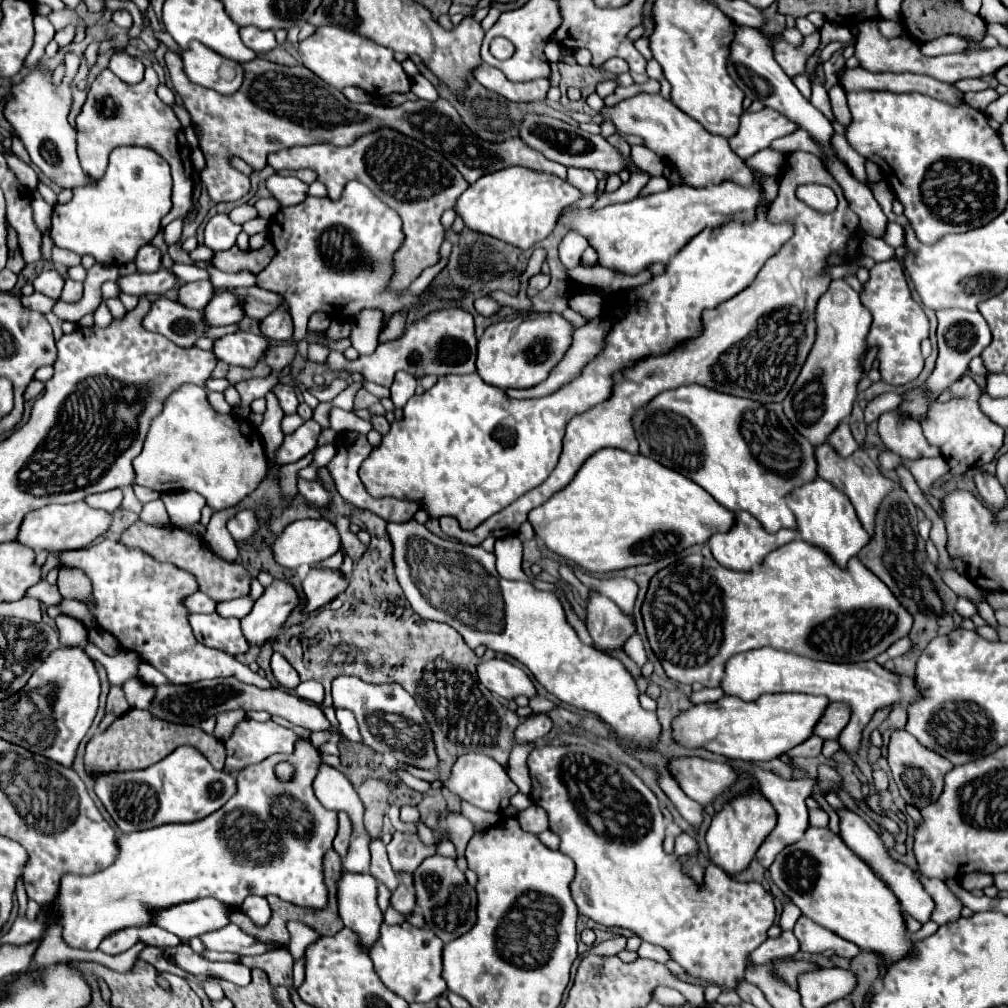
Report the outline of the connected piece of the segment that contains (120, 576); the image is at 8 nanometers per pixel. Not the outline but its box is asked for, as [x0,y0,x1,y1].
[61,538,271,688]

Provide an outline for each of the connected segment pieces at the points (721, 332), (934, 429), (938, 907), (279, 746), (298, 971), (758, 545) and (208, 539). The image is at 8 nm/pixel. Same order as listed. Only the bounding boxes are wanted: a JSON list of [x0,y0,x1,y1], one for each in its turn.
[[439,152,859,546],[921,374,1005,486],[921,878,963,924],[225,722,297,774],[291,958,305,991],[707,512,799,572],[203,508,239,562]]

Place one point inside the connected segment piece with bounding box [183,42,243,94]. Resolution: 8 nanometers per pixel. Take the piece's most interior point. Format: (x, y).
(202, 65)

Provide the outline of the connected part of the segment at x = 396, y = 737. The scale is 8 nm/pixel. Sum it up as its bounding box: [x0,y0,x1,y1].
[333,676,439,770]

